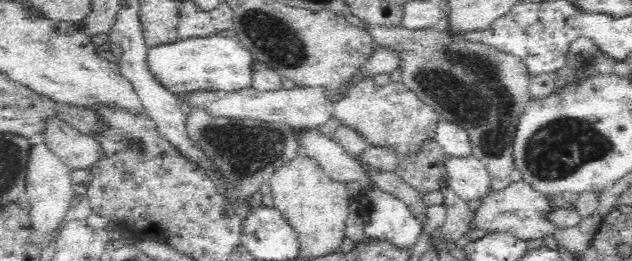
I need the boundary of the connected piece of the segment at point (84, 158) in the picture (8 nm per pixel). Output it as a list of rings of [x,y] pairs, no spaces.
[[[52,119],[46,123],[46,131],[30,138],[32,144],[46,140],[50,150],[54,152],[71,170],[88,169],[104,157],[104,148],[100,147],[94,136],[82,135],[64,122]]]

